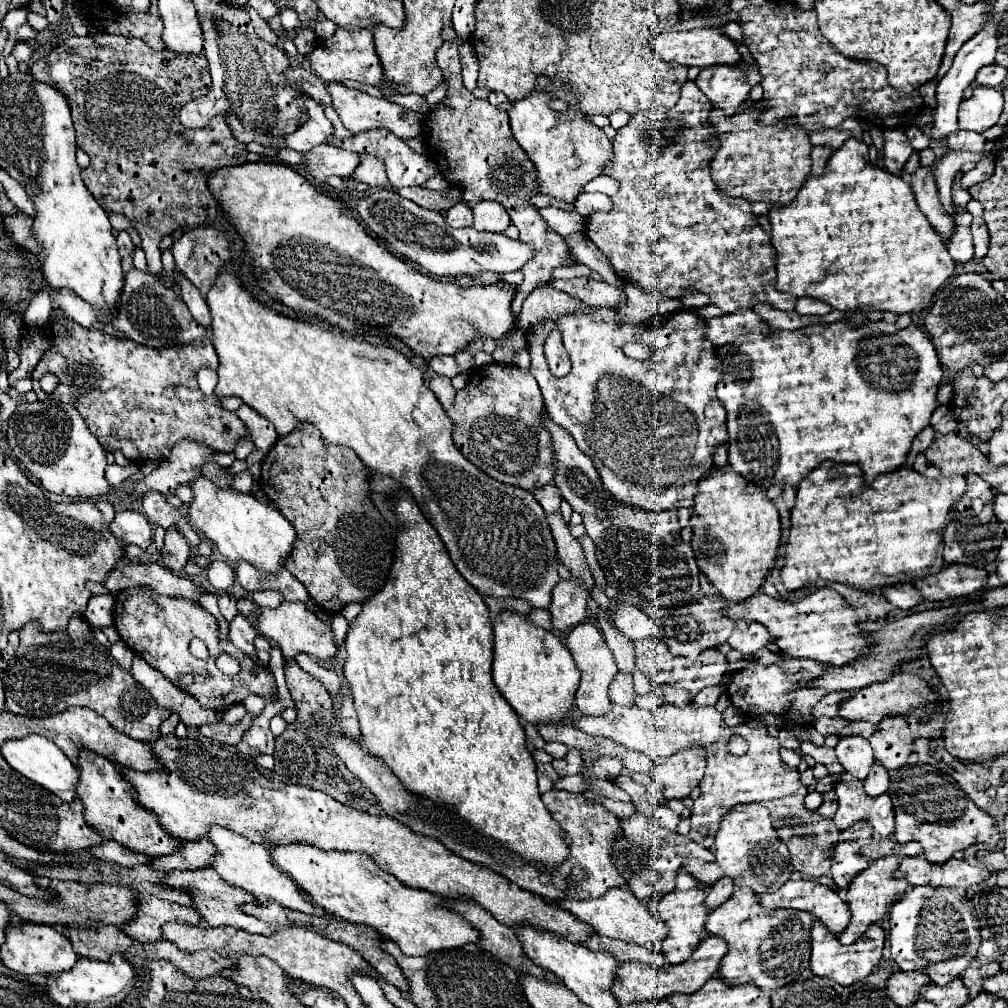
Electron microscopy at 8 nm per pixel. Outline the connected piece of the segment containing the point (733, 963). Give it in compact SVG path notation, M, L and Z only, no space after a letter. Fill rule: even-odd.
M735 888L731 900L709 914L705 924L707 934L723 938L729 946L729 952L719 966L719 976L723 978L723 982L755 984L761 990L783 988L787 984L787 980L779 980L779 972L775 972L775 976L767 976L767 964L763 964L763 944L767 944L767 940L771 940L771 936L779 932L779 924L783 924L783 920L787 920L787 916L783 916L783 910L763 908L759 902L753 900L751 888Z

